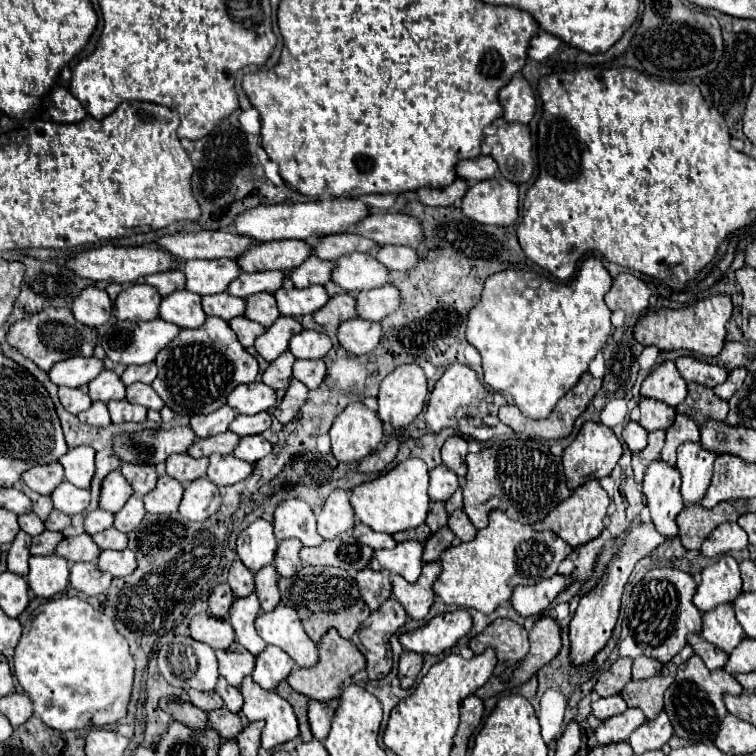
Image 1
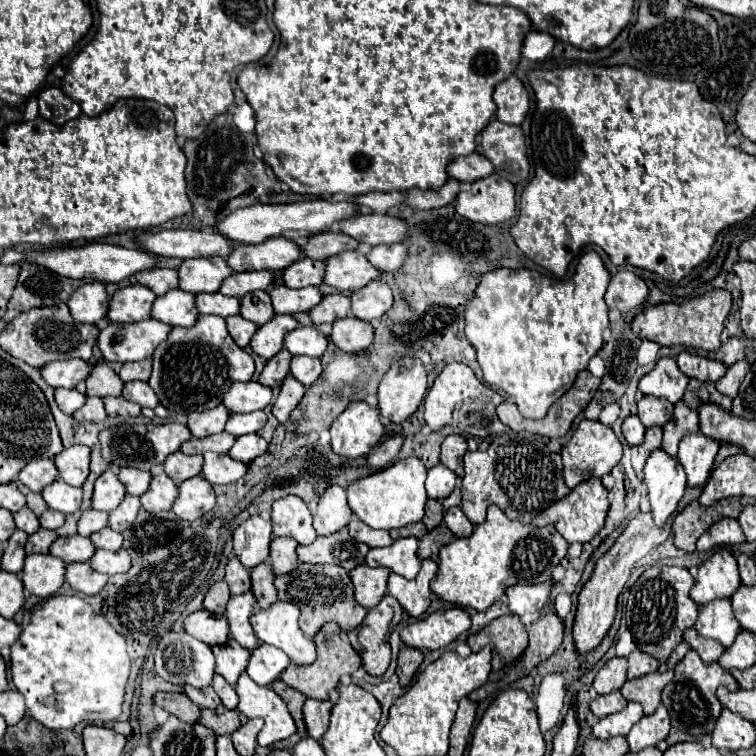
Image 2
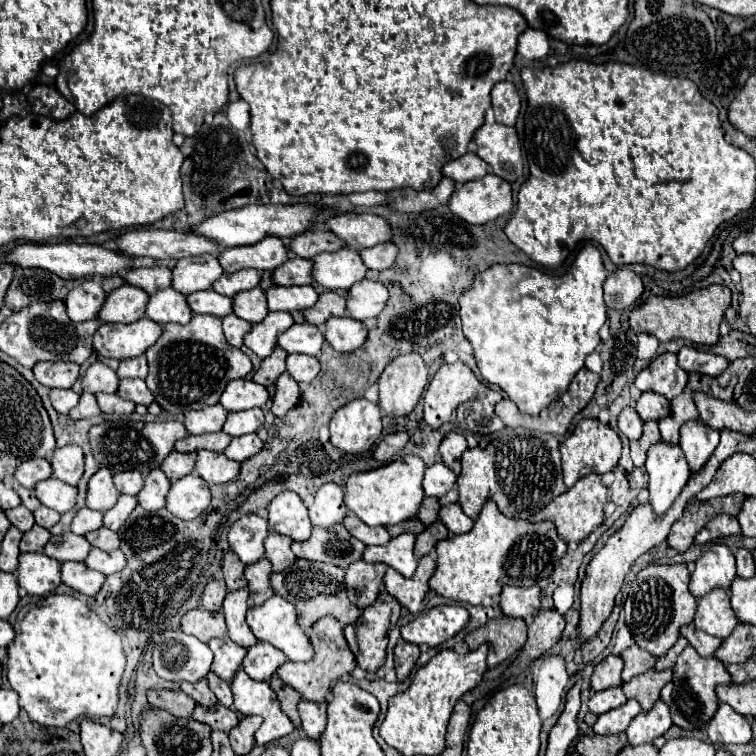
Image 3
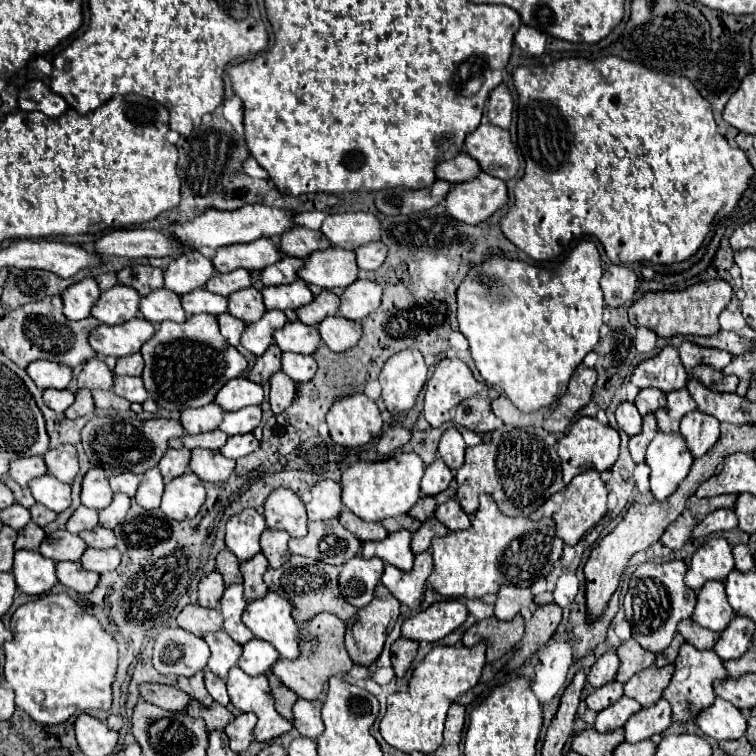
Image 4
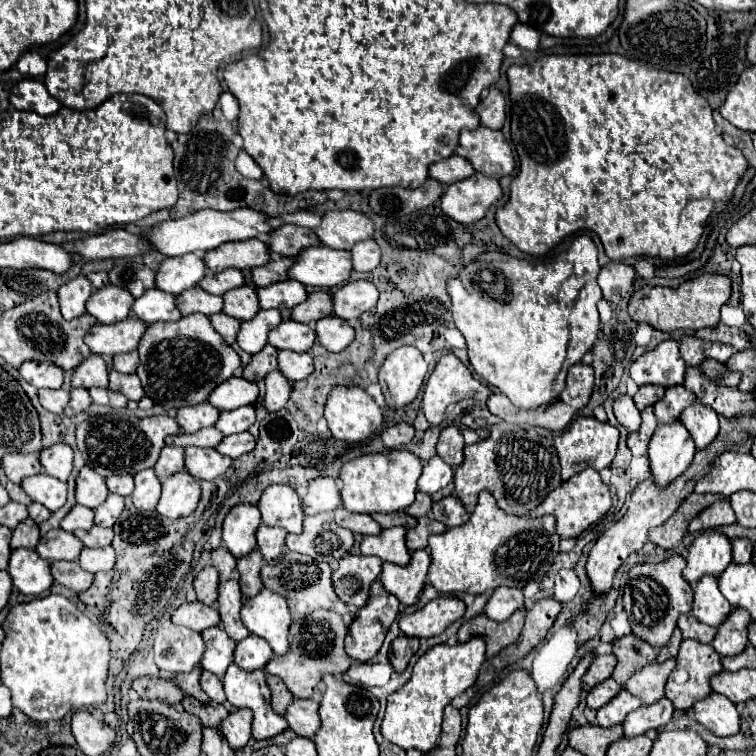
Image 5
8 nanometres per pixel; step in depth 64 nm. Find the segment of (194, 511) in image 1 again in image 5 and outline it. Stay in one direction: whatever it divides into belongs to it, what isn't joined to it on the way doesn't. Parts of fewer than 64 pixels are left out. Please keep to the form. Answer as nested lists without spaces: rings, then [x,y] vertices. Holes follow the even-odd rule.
[[[178,472],[162,482],[162,496],[156,510],[166,518],[190,516],[200,502],[200,484],[188,472]]]

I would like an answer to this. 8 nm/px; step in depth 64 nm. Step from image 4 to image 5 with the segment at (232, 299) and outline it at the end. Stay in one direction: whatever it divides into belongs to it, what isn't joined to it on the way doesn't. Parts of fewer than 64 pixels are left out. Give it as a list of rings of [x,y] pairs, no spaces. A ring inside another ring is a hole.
[[[250,286],[230,290],[222,298],[224,298],[222,312],[232,318],[238,318],[242,322],[252,320],[252,316],[256,316],[256,312],[260,310],[260,304],[256,300],[256,290]]]

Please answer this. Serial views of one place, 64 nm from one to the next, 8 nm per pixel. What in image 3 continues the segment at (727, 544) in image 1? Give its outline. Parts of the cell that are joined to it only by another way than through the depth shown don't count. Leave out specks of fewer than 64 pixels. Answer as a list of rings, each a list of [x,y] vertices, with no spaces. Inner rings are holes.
[[[720,514],[716,516],[714,520],[710,520],[704,530],[696,536],[696,544],[698,546],[704,546],[712,540],[718,540],[718,538],[726,538],[726,536],[740,536],[740,524],[734,516],[728,516],[728,514]]]

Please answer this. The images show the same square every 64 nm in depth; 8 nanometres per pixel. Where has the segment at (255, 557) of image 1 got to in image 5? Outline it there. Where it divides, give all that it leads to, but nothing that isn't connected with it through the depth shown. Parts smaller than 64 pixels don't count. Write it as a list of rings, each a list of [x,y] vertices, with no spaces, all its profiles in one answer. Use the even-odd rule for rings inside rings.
[[[240,504],[234,506],[224,518],[224,546],[236,556],[246,556],[256,548],[256,528],[260,528],[262,518],[258,506]]]

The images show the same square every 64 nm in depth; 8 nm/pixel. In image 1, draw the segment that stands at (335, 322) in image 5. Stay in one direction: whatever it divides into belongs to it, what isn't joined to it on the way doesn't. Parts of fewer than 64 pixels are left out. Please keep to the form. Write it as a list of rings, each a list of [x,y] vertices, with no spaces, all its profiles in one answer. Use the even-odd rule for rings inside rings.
[[[362,318],[346,320],[338,328],[340,346],[346,348],[354,356],[362,356],[362,354],[374,352],[376,346],[380,344],[380,336],[382,336],[382,324],[380,322],[362,320]]]

